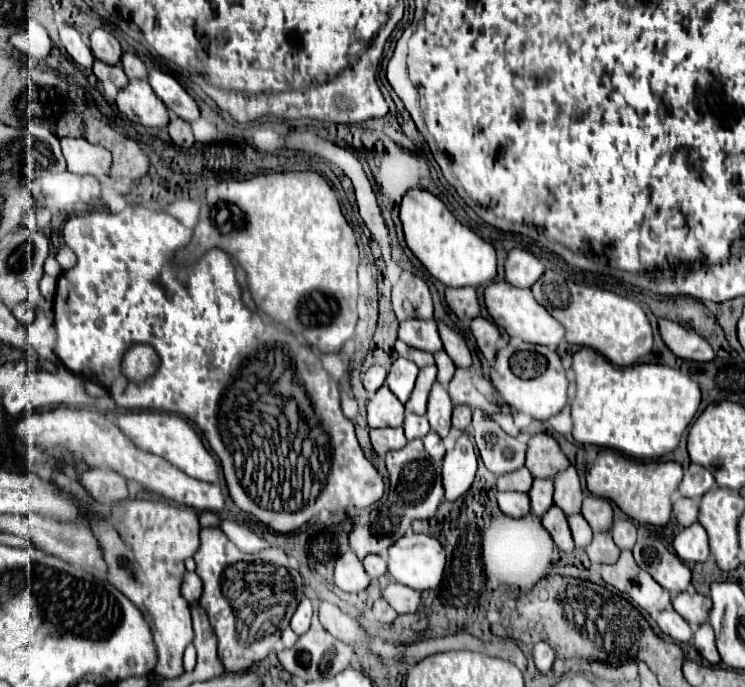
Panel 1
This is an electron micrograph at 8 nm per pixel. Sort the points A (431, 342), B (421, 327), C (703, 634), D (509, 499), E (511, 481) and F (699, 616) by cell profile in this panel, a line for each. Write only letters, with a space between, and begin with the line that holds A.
A B
C
D
E
F

